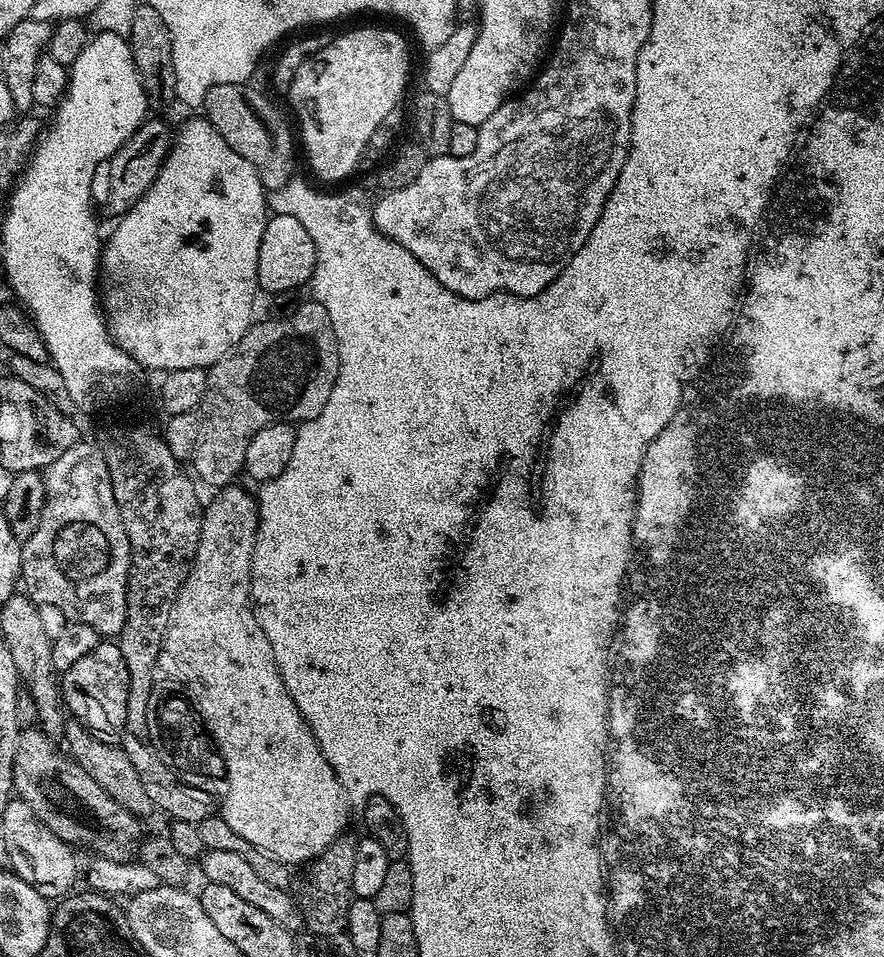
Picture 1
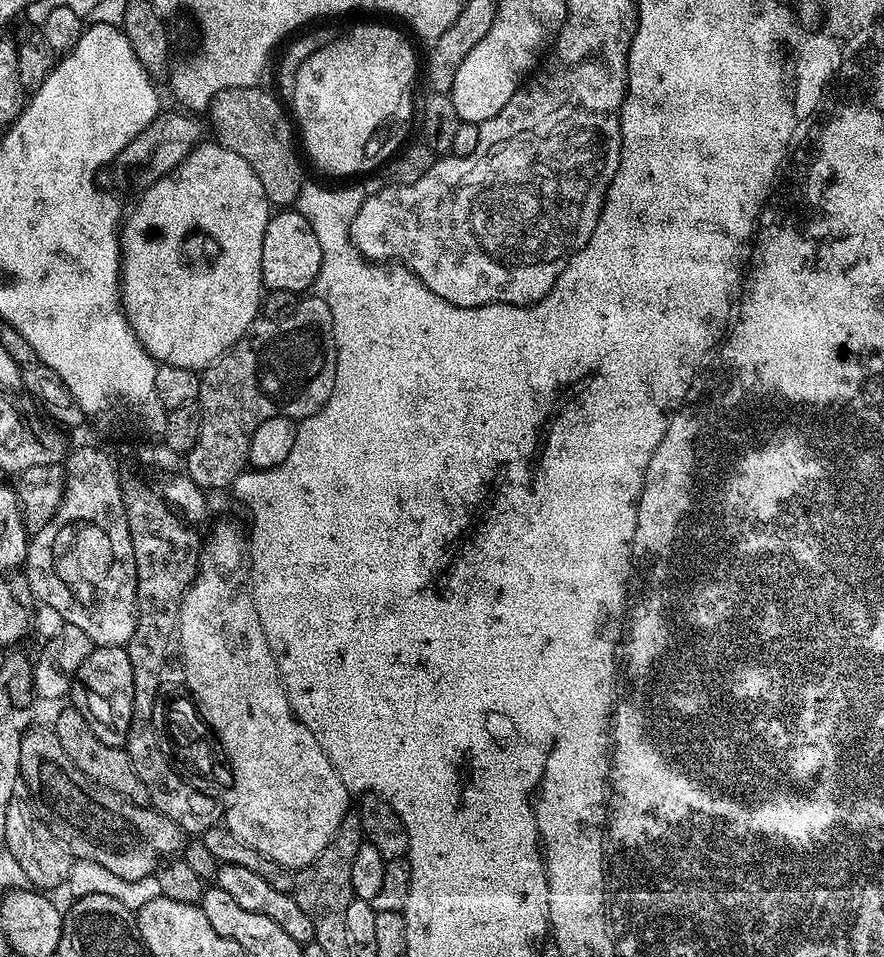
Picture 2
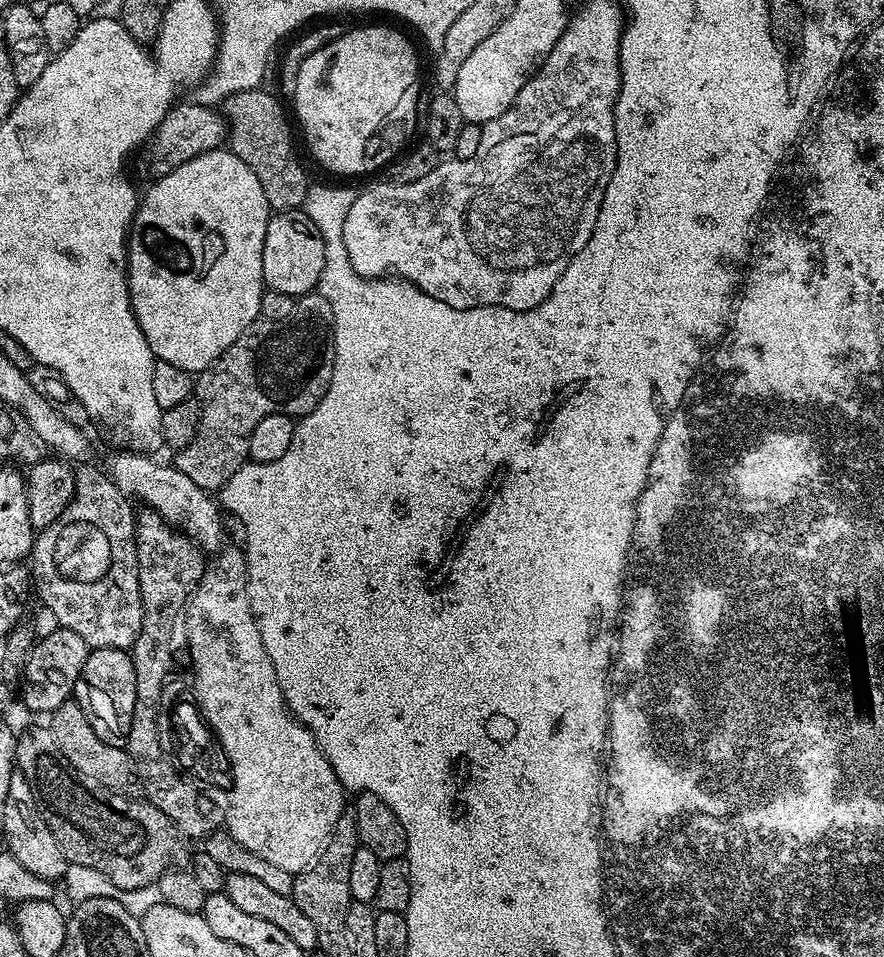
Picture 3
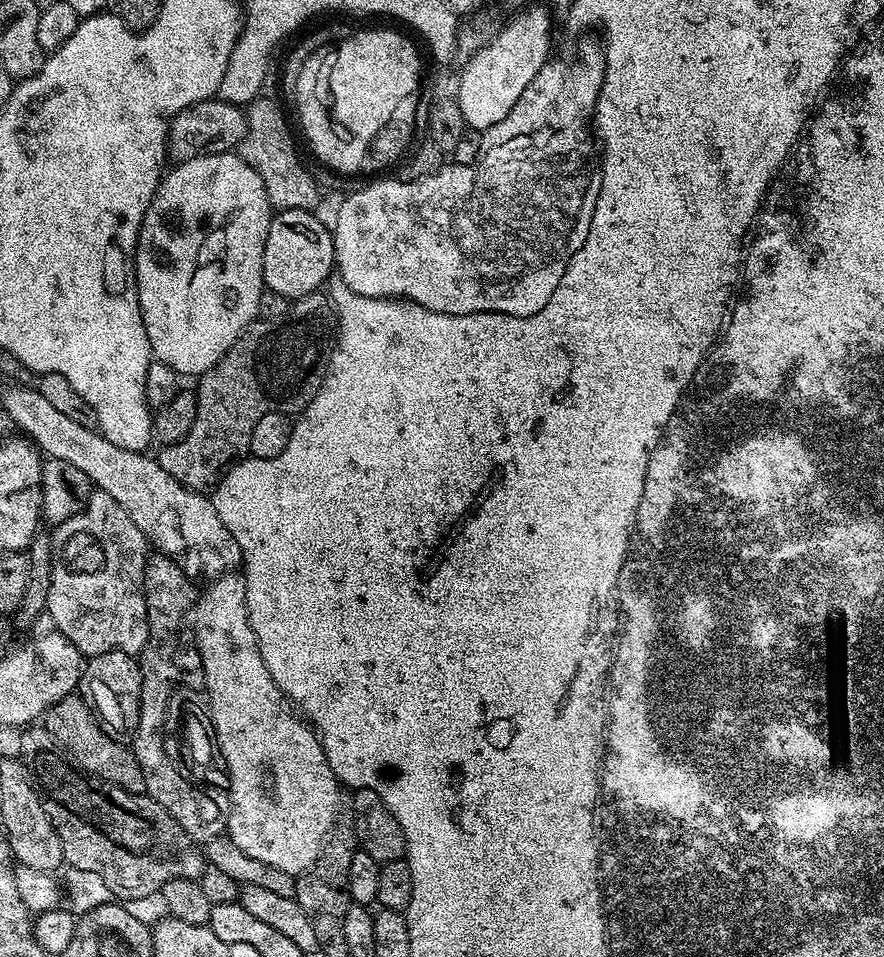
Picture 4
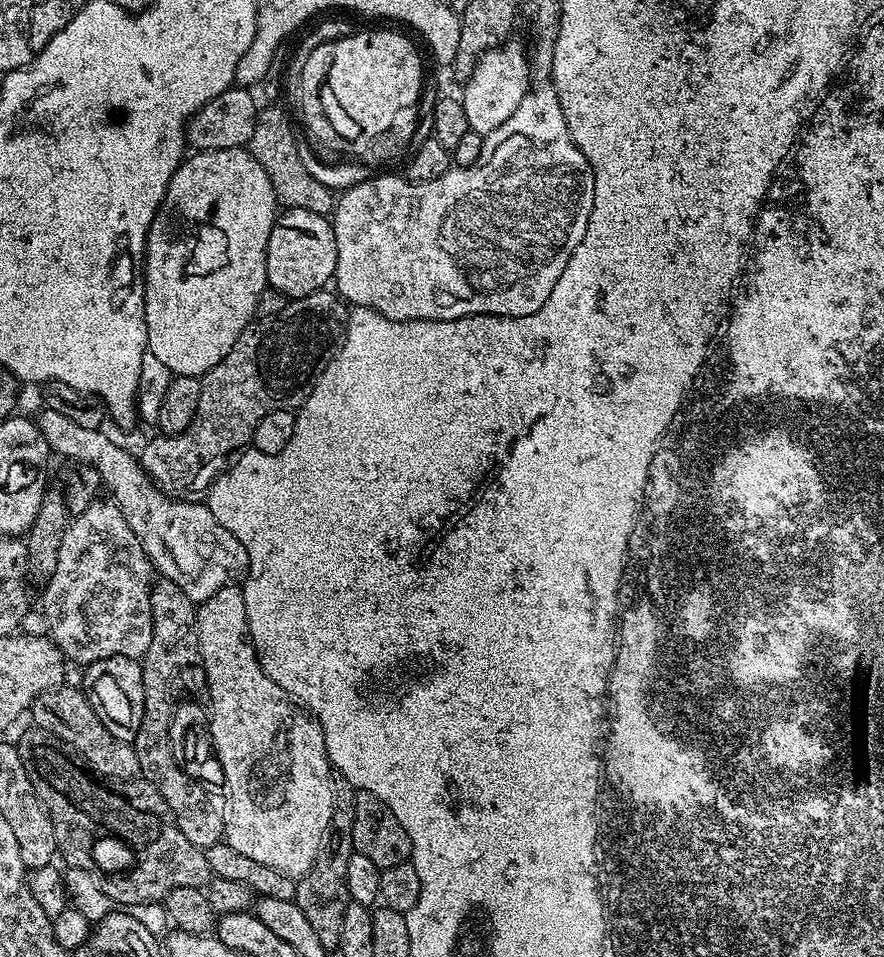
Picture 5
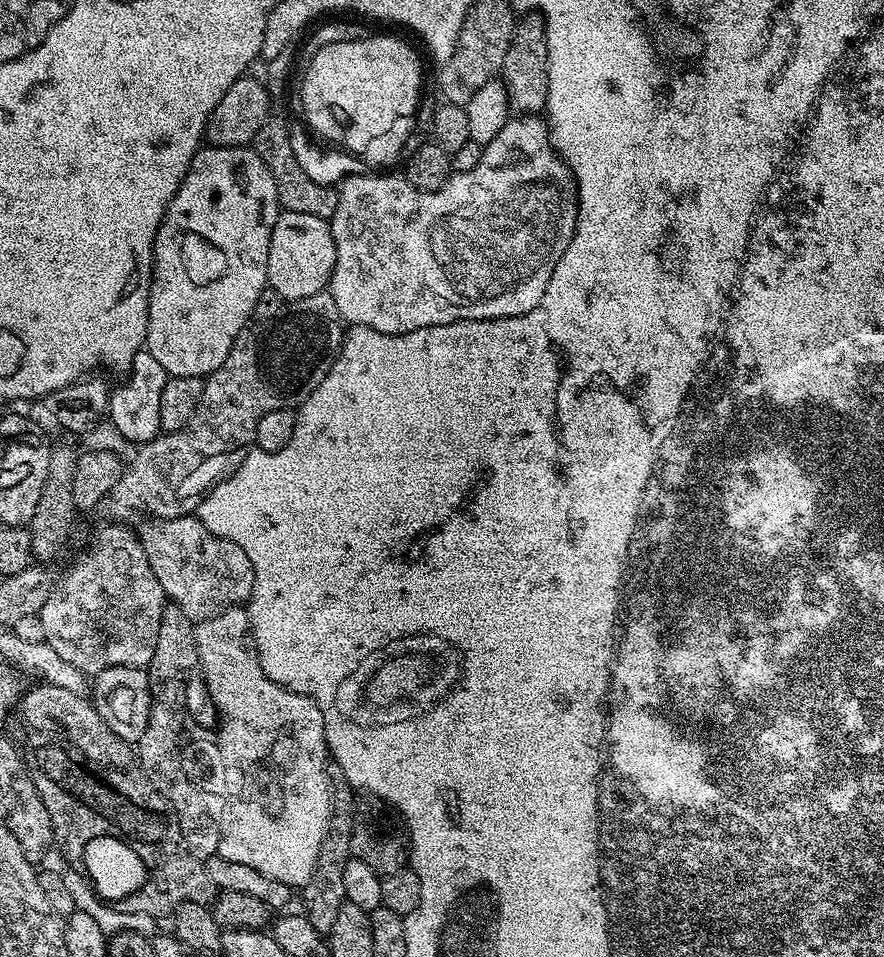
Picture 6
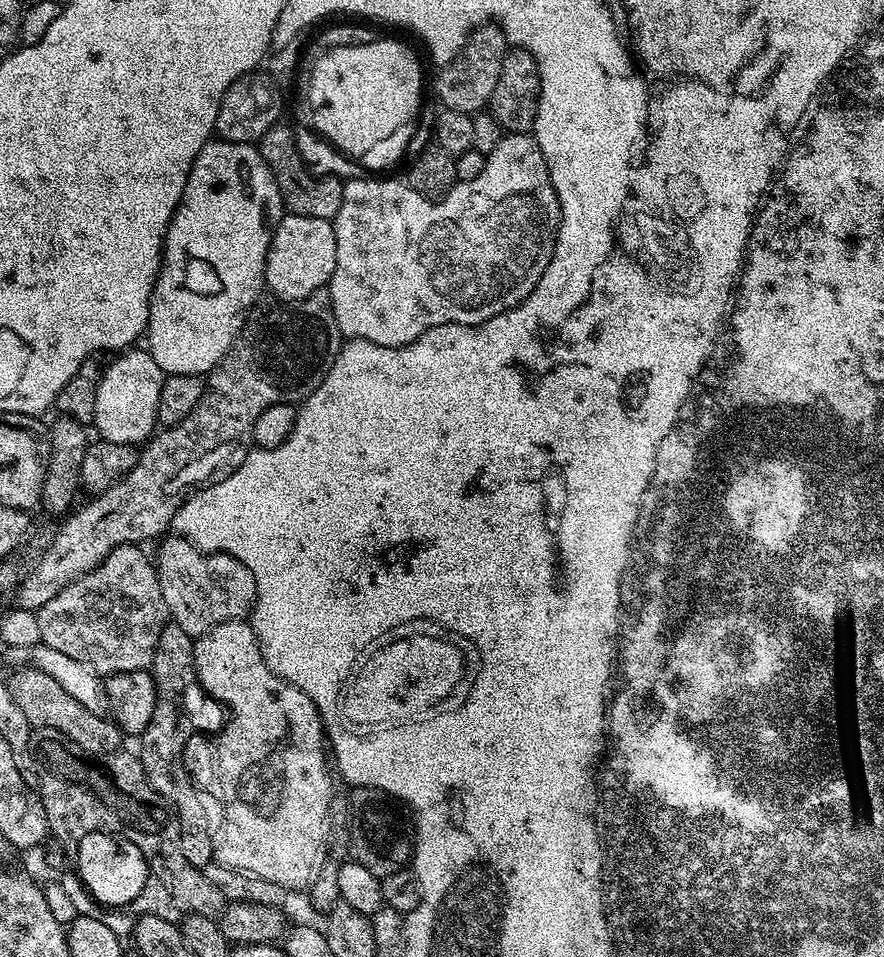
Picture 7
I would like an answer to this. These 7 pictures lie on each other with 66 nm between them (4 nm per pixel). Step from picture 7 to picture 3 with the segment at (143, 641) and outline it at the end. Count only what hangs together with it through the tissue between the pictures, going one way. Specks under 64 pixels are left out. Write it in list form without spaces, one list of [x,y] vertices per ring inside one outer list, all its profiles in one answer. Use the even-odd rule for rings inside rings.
[[[83,464],[75,469],[74,498],[64,513],[35,537],[30,576],[40,583],[43,607],[54,610],[61,628],[82,634],[89,649],[128,650],[142,630],[144,613],[138,586],[136,516],[129,497],[118,490],[103,467]]]

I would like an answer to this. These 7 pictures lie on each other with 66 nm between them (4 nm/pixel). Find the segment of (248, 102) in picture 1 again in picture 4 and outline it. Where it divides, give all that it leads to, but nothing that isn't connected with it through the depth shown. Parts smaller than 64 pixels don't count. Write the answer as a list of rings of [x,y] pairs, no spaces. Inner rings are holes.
[[[257,98],[247,105],[248,129],[238,145],[238,155],[262,178],[273,209],[281,212],[315,209],[322,199],[322,193],[316,189],[316,180],[296,149],[292,128],[283,110],[274,101],[264,99]]]

